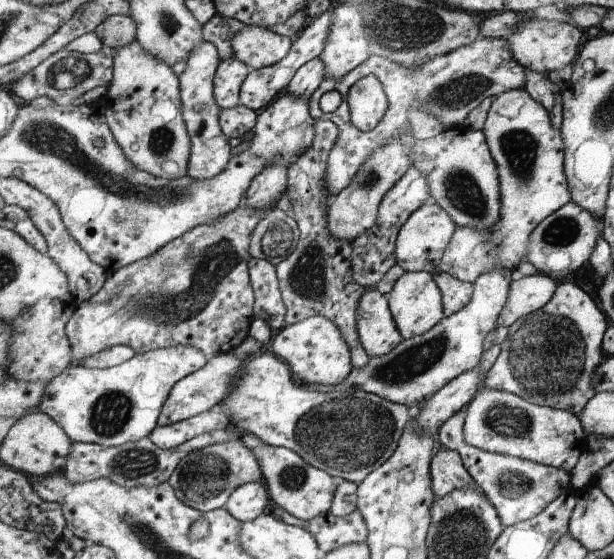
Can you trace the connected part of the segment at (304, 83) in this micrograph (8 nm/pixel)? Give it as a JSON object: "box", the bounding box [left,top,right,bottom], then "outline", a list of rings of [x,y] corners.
{"box":[287,57,326,100],"outline":[[[318,57],[304,65],[298,72],[296,77],[287,88],[287,92],[311,100],[311,97],[321,87],[326,80],[326,67],[323,60]]]}

